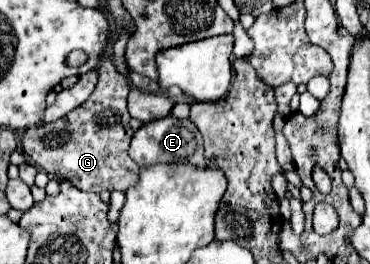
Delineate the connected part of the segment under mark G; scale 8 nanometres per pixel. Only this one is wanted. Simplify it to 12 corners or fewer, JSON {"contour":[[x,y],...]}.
{"contour":[[110,57],[86,103],[26,129],[26,157],[82,191],[126,191],[126,97]]}

